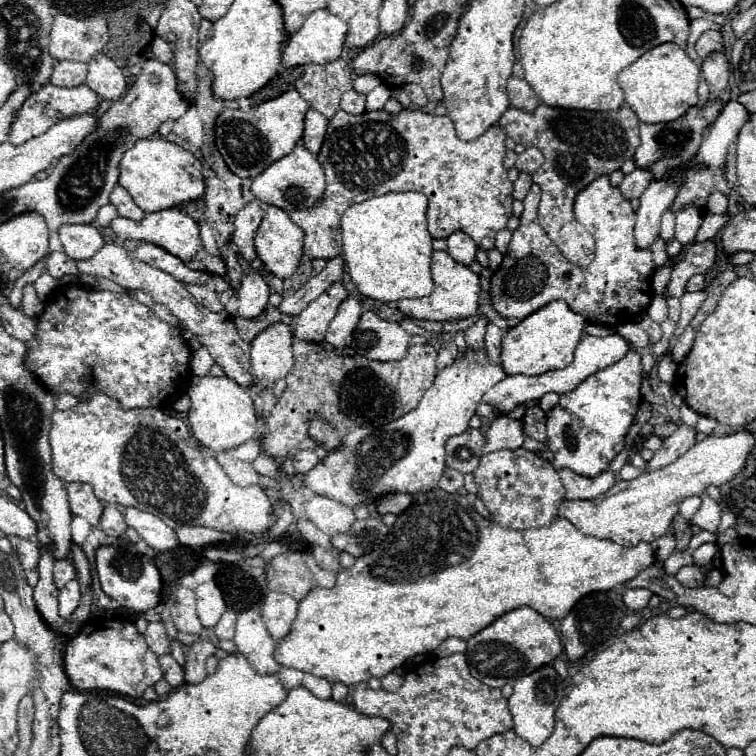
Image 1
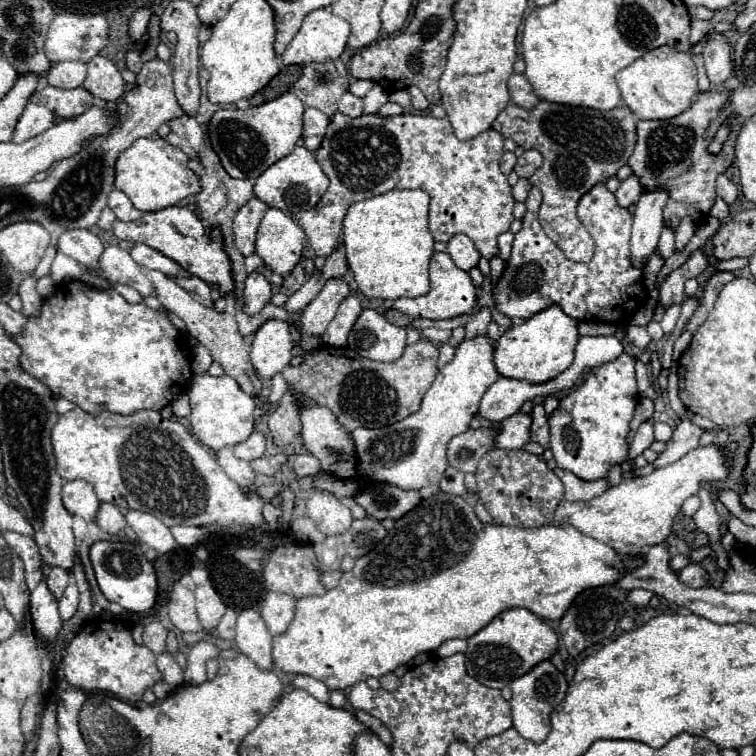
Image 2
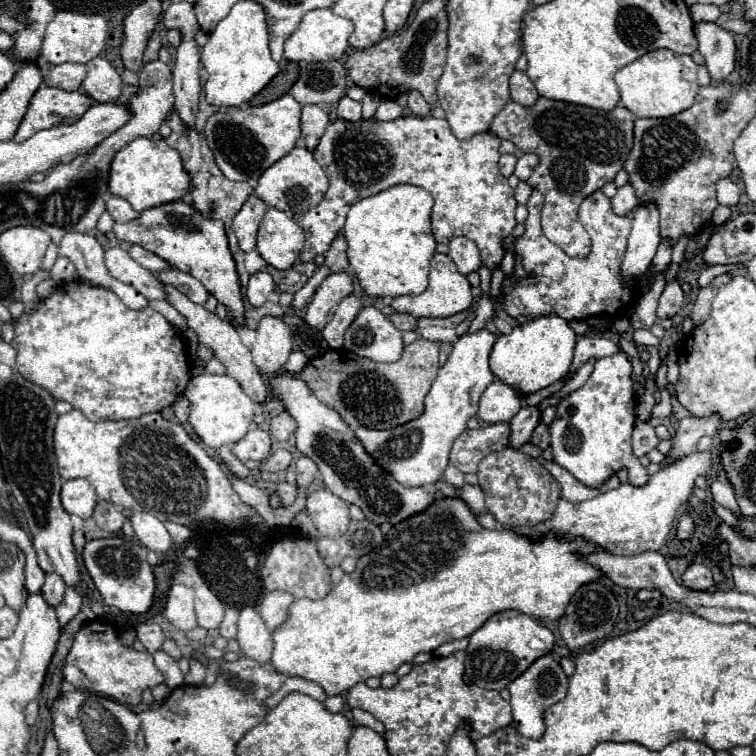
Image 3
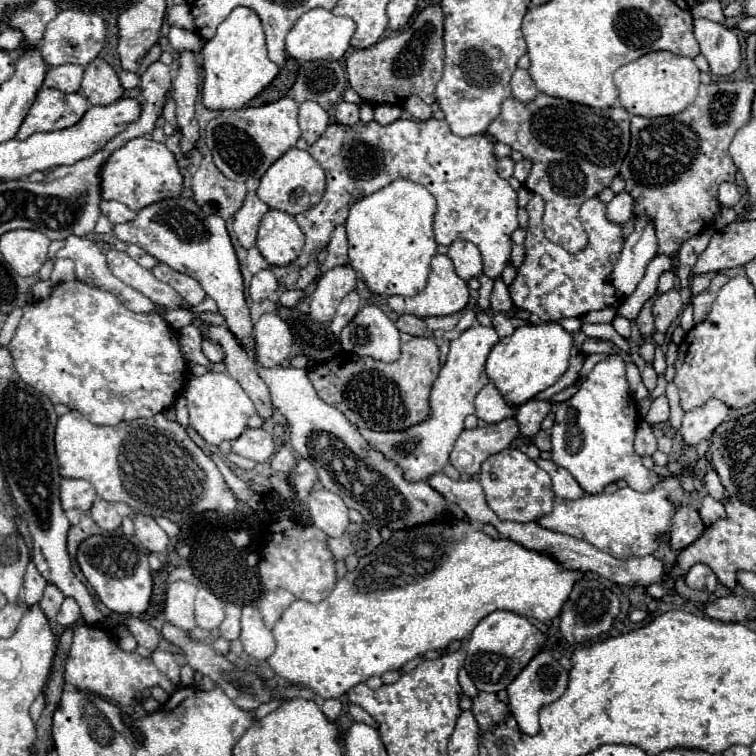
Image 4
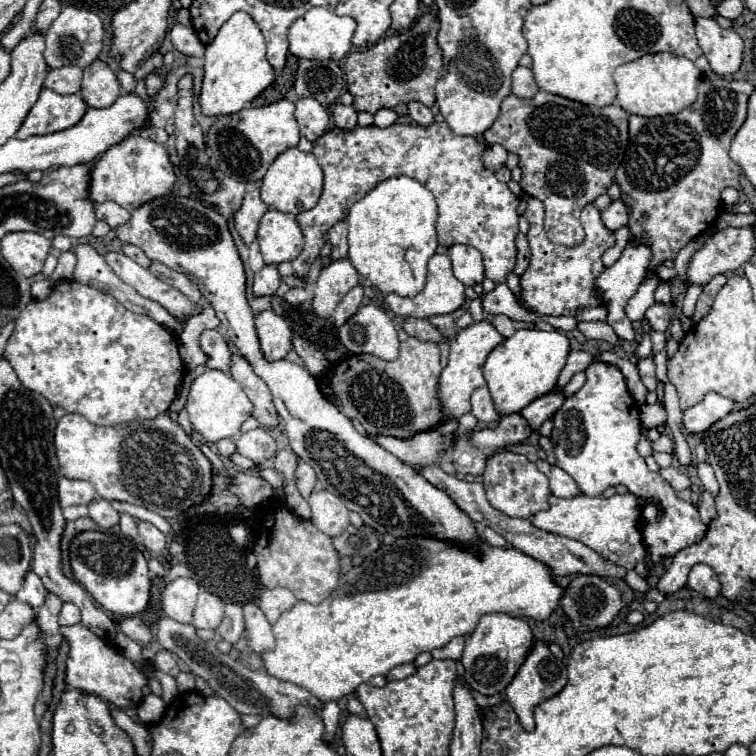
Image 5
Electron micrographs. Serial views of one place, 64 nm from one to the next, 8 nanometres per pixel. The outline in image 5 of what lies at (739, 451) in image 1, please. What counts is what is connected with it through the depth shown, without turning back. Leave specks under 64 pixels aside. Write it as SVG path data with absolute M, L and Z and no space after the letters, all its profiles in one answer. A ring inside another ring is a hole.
M614 494L612 498L590 498L590 496L574 496L574 498L548 498L550 508L540 510L532 516L532 524L546 532L556 532L558 536L568 536L572 540L580 540L582 544L588 544L594 552L600 552L606 560L612 560L612 564L620 564L626 570L626 582L632 590L638 590L646 594L650 590L648 582L634 570L634 566L646 558L646 546L642 544L640 532L638 532L638 514L642 500L634 494Z

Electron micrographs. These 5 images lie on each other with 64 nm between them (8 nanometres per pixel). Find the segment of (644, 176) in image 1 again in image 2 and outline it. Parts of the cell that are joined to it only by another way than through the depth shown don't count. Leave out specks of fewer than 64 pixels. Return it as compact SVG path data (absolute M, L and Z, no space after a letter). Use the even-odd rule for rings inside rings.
M628 176L616 190L616 202L620 204L620 208L630 208L632 204L636 204L636 200L640 200L640 194L642 194L642 188L638 184L638 178Z

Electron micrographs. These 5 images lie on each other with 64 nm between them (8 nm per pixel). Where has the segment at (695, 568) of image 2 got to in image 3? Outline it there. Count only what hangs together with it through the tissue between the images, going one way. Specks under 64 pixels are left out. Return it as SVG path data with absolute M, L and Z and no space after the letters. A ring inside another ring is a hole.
M698 562L688 566L682 580L684 580L684 586L690 590L710 590L714 586L712 570L706 564L698 564Z

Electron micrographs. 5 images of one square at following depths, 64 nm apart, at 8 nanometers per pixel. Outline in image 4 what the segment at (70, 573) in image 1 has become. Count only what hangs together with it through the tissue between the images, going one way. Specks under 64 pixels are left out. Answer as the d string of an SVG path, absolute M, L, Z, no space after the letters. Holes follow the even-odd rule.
M48 584L44 590L44 598L40 602L40 610L44 612L44 616L48 616L48 620L52 620L52 632L56 632L56 638L60 638L58 624L56 624L56 612L60 612L62 600L64 600L64 596L60 594L60 590L56 586Z

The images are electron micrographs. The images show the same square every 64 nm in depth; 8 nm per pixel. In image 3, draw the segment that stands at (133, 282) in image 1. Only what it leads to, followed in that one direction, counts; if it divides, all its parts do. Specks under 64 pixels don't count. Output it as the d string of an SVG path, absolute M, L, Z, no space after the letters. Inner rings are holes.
M122 248L106 250L106 268L108 272L124 284L134 286L148 300L164 300L164 284L146 268L130 258L130 254Z

